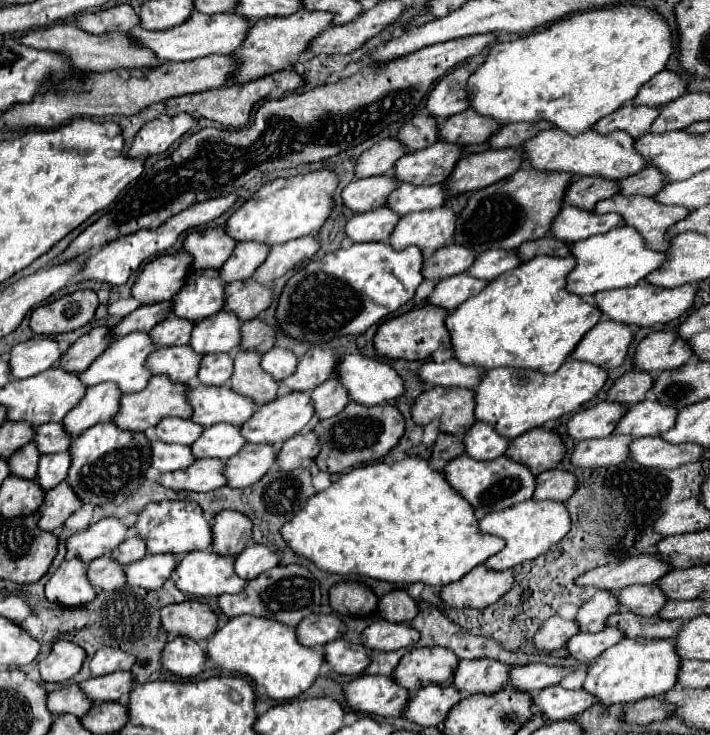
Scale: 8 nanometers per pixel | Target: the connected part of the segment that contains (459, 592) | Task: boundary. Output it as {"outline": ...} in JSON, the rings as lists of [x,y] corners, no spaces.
{"outline":[[[485,565],[469,571],[459,583],[443,587],[441,597],[449,607],[485,607],[503,597],[515,583],[515,571],[493,571]]]}

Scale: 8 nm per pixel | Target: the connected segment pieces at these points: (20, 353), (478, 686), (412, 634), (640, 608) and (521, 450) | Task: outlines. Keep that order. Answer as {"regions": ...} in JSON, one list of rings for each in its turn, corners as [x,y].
{"regions":[[[[33,337],[29,341],[17,343],[11,349],[11,375],[17,379],[33,377],[59,363],[61,355],[63,349],[51,337]]],[[[471,659],[461,661],[455,671],[453,685],[463,693],[495,693],[509,683],[509,671],[515,665],[507,665],[495,659]]],[[[375,619],[363,631],[363,637],[363,643],[373,651],[395,651],[415,645],[419,641],[419,631],[407,623],[389,623],[385,619]]],[[[657,583],[651,585],[631,585],[617,593],[621,609],[631,609],[637,615],[657,615],[667,603],[665,593]]],[[[535,427],[511,441],[505,457],[511,457],[527,467],[533,475],[547,469],[555,469],[565,457],[565,445],[559,433],[543,427]]]]}

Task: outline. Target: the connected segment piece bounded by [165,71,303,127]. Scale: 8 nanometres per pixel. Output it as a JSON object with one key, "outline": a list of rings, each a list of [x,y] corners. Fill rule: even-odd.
{"outline":[[[279,71],[279,73],[271,73],[265,77],[259,77],[255,81],[243,83],[243,85],[227,85],[227,87],[219,87],[219,89],[209,89],[203,93],[193,93],[193,95],[181,95],[181,97],[173,97],[167,99],[167,115],[179,115],[179,113],[189,113],[193,117],[203,117],[209,121],[217,121],[223,123],[225,127],[243,127],[249,121],[249,113],[253,109],[253,105],[261,99],[265,99],[273,89],[283,89],[287,93],[297,91],[303,85],[303,79],[295,73],[295,71]]]}

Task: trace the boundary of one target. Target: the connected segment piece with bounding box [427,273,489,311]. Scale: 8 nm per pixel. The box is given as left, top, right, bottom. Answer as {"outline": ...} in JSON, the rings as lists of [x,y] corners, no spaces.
{"outline":[[[459,273],[459,275],[453,275],[453,277],[447,277],[447,279],[439,281],[435,291],[429,295],[427,301],[443,307],[447,311],[453,311],[463,301],[467,301],[469,297],[481,293],[487,285],[489,285],[489,281],[475,279],[469,273]]]}

